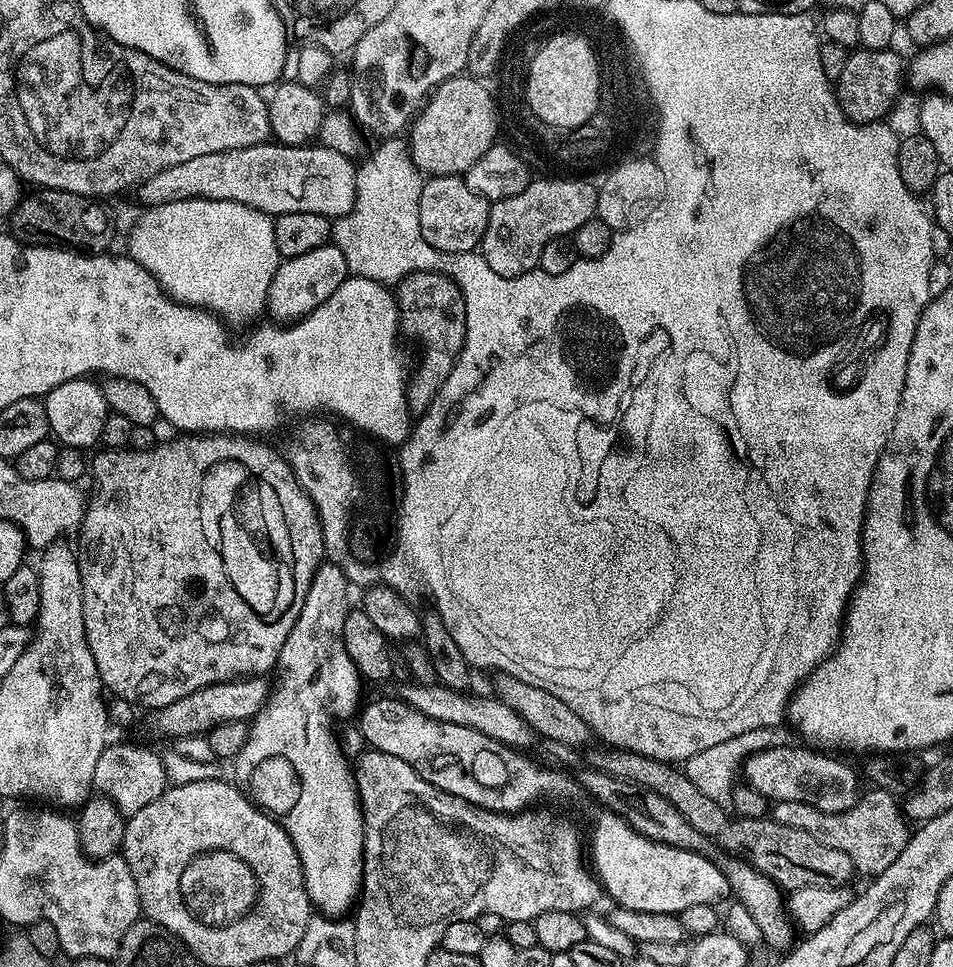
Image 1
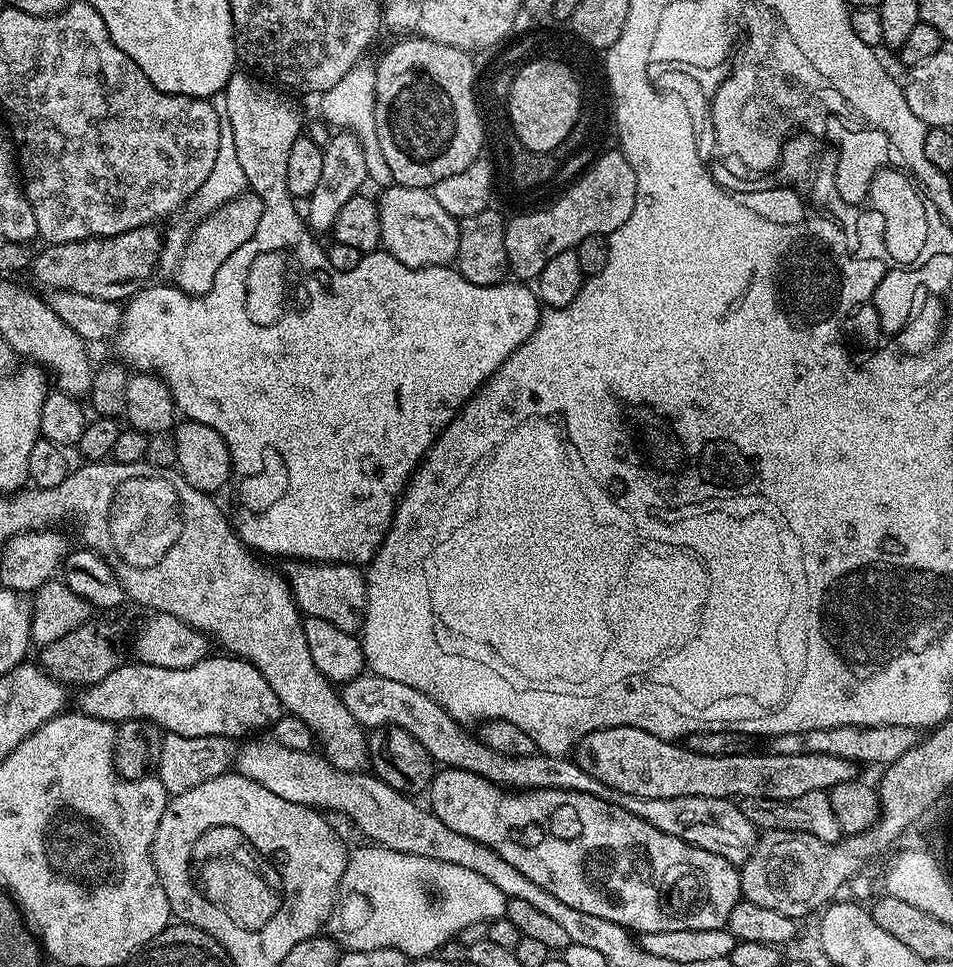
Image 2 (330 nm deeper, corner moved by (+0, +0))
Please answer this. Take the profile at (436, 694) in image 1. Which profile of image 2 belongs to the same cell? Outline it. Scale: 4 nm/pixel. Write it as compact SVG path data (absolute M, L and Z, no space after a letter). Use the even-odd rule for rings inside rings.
M614 726L591 731L579 740L574 749L576 764L586 774L597 778L614 790L622 790L622 794L634 794L634 798L739 798L740 800L789 800L802 798L802 794L810 794L810 790L827 792L834 786L842 786L842 782L857 779L857 765L846 758L835 757L834 754L774 754L767 750L749 750L729 757L707 757L706 754L691 752L683 743L663 740L654 734L646 734L646 730L638 730L638 726Z

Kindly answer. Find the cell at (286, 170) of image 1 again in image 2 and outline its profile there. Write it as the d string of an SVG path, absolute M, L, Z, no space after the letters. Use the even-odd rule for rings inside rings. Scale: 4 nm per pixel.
M401 184L388 186L378 196L380 206L380 243L402 266L442 268L456 259L460 226L455 216L446 214L438 198L427 188L407 188Z

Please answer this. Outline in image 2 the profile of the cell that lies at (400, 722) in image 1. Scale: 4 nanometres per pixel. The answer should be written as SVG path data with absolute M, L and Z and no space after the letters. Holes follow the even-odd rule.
M441 767L432 777L430 811L450 830L474 838L474 842L492 848L510 866L522 870L530 882L538 882L542 890L554 894L558 902L606 918L633 934L658 930L714 930L727 925L730 910L742 898L737 865L710 854L698 846L690 846L670 834L662 834L650 822L614 806L594 794L566 790L508 790L492 784L473 772L461 768Z

